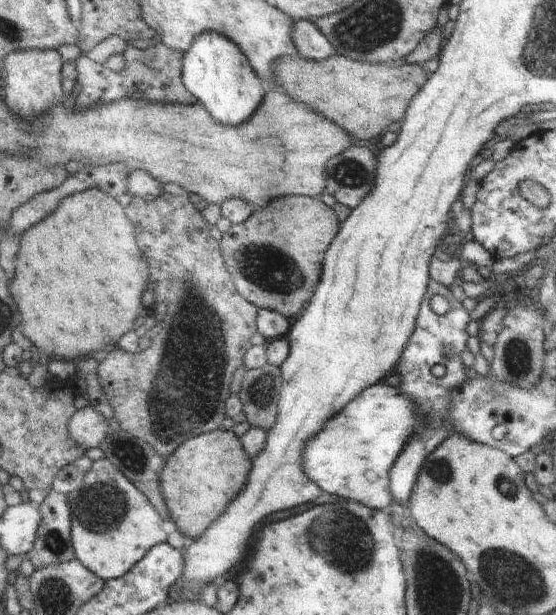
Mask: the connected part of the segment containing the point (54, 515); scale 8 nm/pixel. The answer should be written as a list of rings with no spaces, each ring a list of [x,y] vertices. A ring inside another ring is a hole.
[[[48,490],[44,501],[39,505],[40,526],[35,539],[35,546],[28,551],[28,559],[35,569],[44,565],[56,565],[72,561],[75,551],[71,542],[70,507],[67,495]]]

